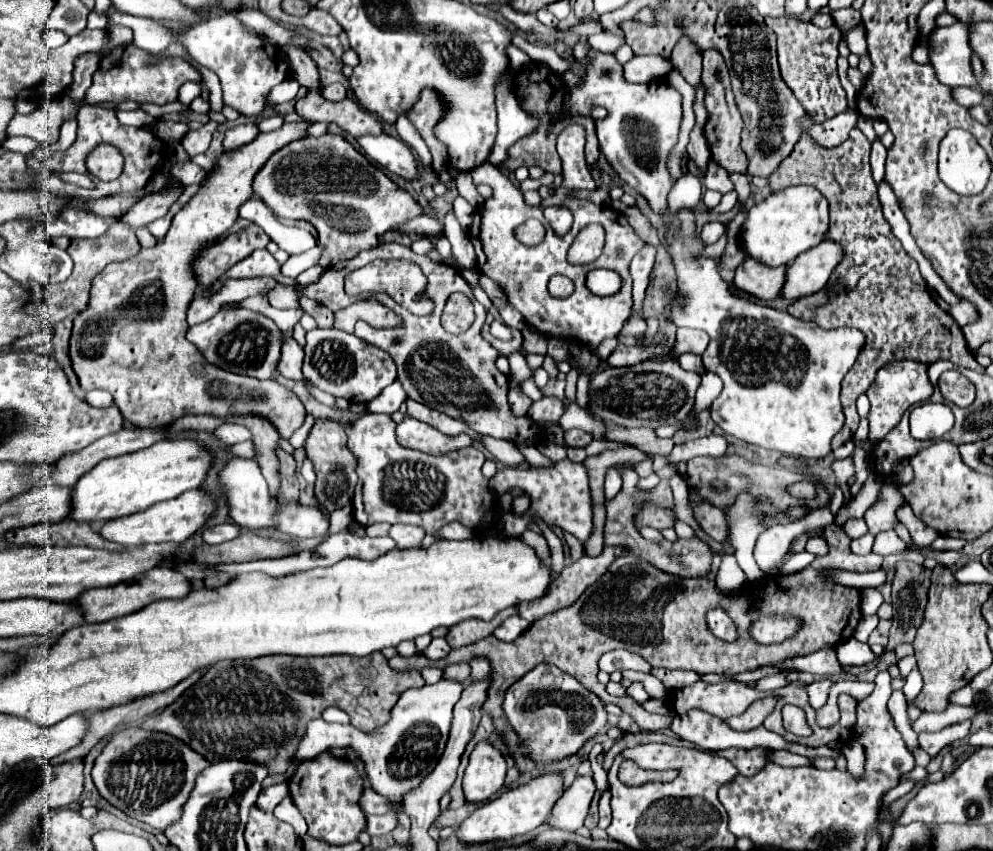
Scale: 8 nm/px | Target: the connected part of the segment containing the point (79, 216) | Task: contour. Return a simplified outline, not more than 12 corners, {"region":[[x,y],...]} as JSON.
{"region":[[66,208],[69,238],[101,236],[113,222],[78,208]]}

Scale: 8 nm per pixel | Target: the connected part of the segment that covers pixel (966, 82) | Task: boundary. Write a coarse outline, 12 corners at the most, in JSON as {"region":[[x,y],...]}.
{"region":[[937,28],[929,62],[945,86],[977,86],[969,28]]}

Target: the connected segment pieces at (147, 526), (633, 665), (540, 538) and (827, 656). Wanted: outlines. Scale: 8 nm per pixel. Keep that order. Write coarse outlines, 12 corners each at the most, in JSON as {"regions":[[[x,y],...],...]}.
{"regions":[[[201,490],[103,524],[109,542],[185,542],[213,502]],[[611,650],[599,658],[599,670],[649,672],[651,666],[627,650]],[[527,530],[519,540],[525,540],[547,562],[551,550],[543,534]],[[835,648],[787,658],[771,666],[779,672],[843,674]]]}

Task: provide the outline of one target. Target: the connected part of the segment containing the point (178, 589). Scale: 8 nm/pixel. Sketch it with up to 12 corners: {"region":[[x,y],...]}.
{"region":[[153,568],[75,602],[85,622],[107,622],[191,586],[175,568]]}

